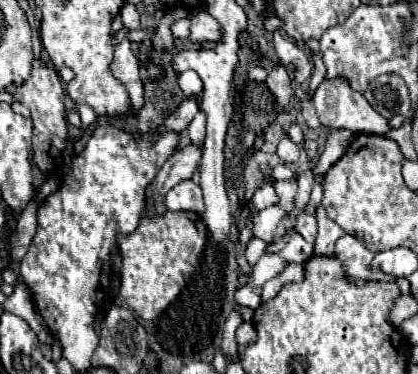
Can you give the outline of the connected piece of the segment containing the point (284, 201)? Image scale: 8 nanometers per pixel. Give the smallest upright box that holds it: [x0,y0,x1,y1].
[275,181,297,211]

